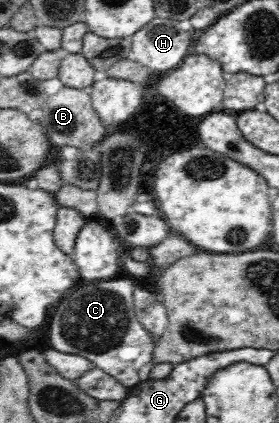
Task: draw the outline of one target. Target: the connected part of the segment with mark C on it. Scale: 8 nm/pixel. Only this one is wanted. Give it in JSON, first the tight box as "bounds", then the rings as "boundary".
{"bounds":[49,280,155,387],"boundary":[[[132,280],[98,281],[70,291],[57,305],[49,323],[54,349],[85,356],[96,368],[114,376],[126,387],[136,387],[150,379],[155,342],[135,315],[133,294],[138,286]]]}

